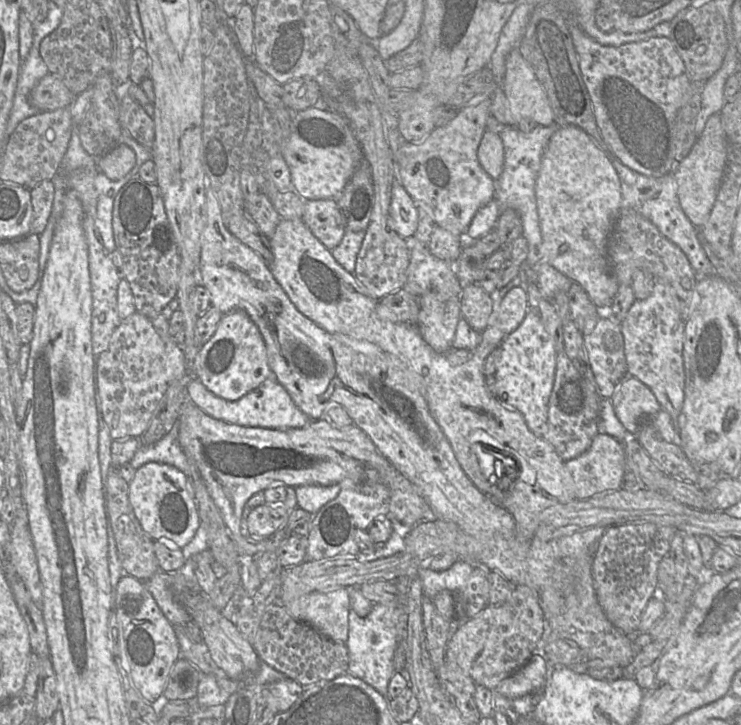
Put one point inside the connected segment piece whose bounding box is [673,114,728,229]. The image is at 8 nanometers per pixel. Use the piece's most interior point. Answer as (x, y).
(699, 175)

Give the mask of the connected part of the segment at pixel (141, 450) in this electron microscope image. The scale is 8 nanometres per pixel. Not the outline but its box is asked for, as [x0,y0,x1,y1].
[130,426,189,477]

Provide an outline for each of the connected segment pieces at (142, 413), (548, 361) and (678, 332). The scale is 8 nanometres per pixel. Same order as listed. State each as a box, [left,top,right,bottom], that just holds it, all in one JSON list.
[[97,311,187,438],[495,305,557,438],[621,282,685,432]]

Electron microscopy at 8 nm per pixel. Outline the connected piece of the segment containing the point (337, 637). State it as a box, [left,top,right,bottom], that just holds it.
[276,588,350,643]

